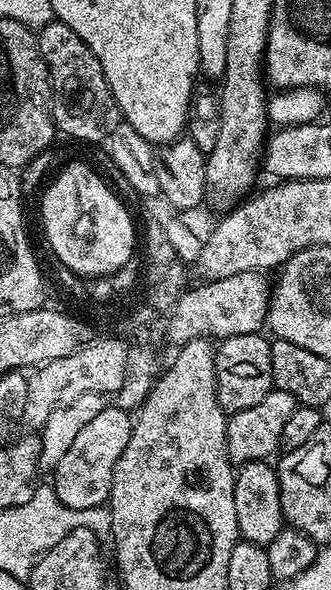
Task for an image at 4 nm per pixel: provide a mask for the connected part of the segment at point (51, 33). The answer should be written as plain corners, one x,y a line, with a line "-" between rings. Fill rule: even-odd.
52,19
44,28
38,29
39,53
51,75
51,91
54,103
51,116
60,133
72,136
75,140
88,140
98,145
106,136
113,134
121,122
119,103
101,70
101,62
85,46
69,26
60,20

